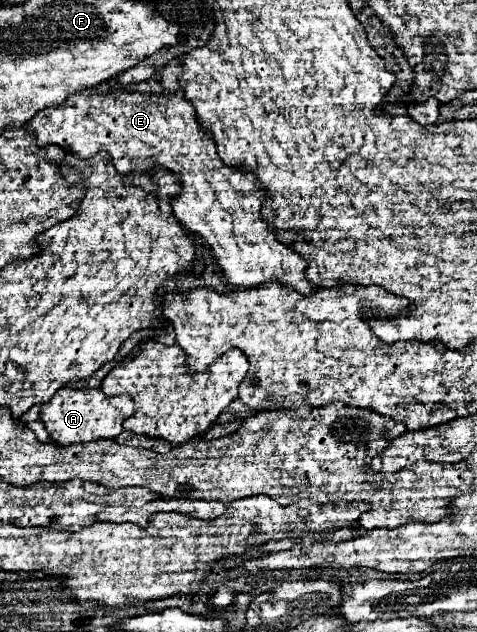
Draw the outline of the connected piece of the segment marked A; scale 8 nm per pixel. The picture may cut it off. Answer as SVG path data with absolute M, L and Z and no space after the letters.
M62 388L48 404L42 404L40 420L44 422L50 438L68 446L74 442L90 442L98 438L116 438L122 432L122 422L134 414L134 400L128 394L108 398L102 390L74 390Z

